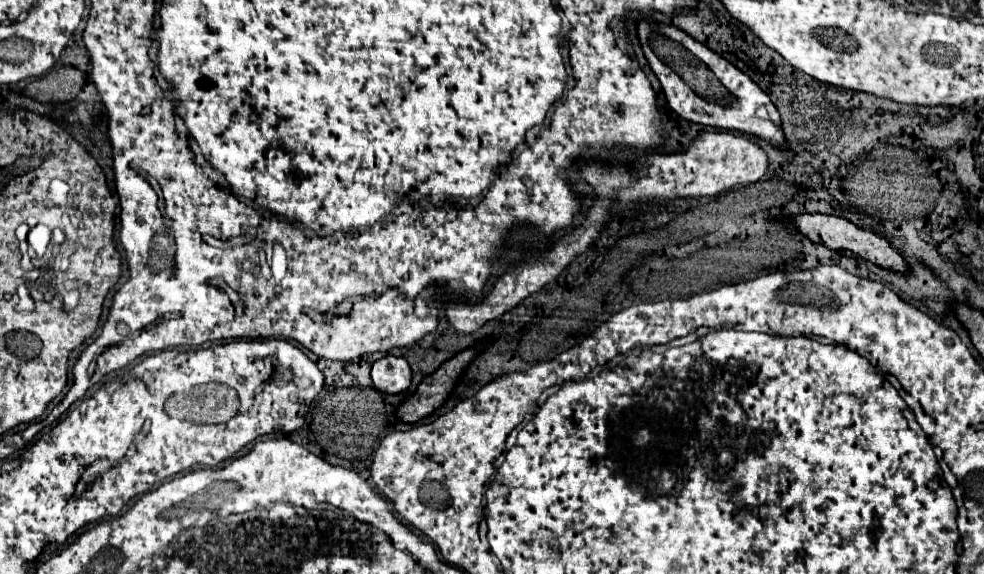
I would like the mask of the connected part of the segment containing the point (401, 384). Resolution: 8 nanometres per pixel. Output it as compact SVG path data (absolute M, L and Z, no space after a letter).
M384 356L372 366L372 382L382 394L400 394L408 390L412 370L404 358Z

